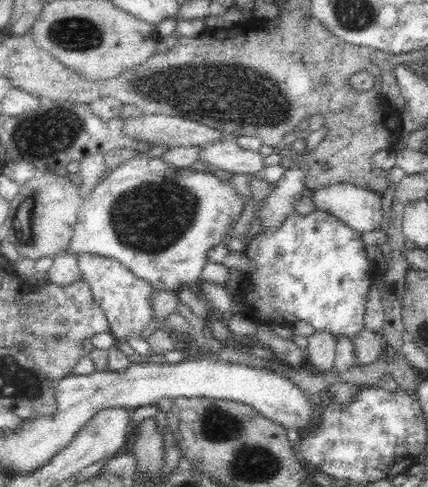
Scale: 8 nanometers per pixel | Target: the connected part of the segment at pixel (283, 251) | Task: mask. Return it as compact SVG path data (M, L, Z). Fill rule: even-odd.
M314 209L306 216L292 212L286 216L282 226L274 232L260 232L247 244L244 255L248 261L254 261L254 270L243 275L242 299L250 308L250 316L260 318L268 325L286 324L286 322L304 322L311 324L316 331L328 332L332 336L346 336L354 339L364 327L365 304L369 286L374 276L380 272L374 261L366 257L366 246L360 233L329 212Z

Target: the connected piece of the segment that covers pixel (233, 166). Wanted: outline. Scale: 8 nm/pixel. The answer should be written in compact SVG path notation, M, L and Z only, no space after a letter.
M236 139L212 142L202 146L198 160L207 162L211 168L226 170L233 174L253 176L264 168L264 156L260 151L242 149Z

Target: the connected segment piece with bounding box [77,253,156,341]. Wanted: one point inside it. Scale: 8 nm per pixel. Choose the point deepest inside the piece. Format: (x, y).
(122, 296)

